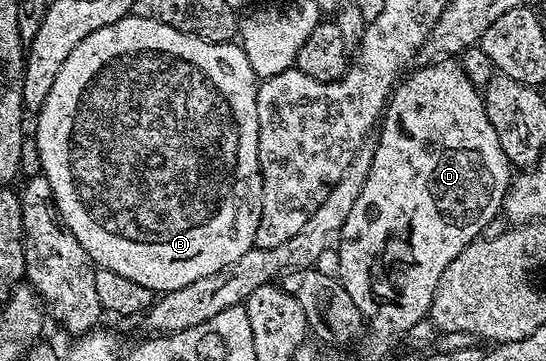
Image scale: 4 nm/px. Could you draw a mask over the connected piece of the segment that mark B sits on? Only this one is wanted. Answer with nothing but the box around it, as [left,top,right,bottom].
[35,16,262,292]

